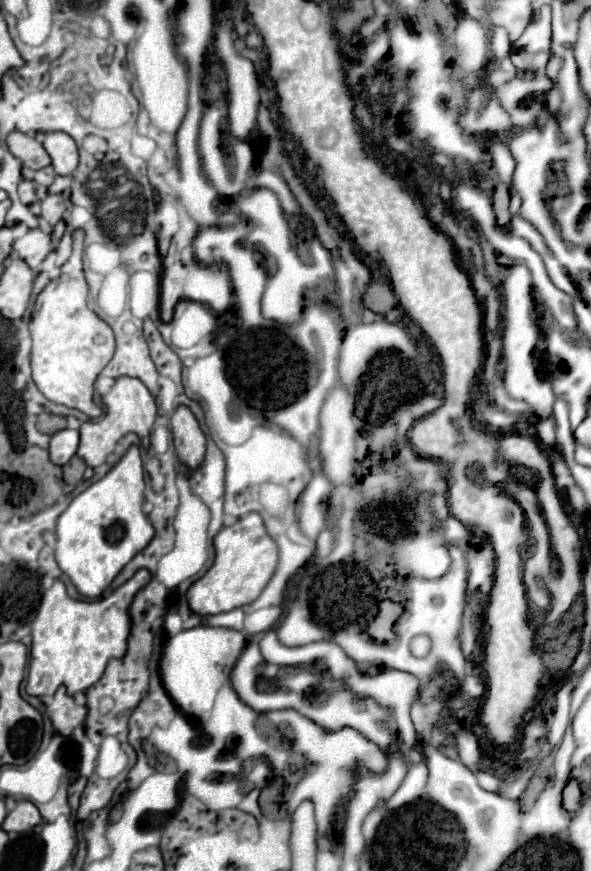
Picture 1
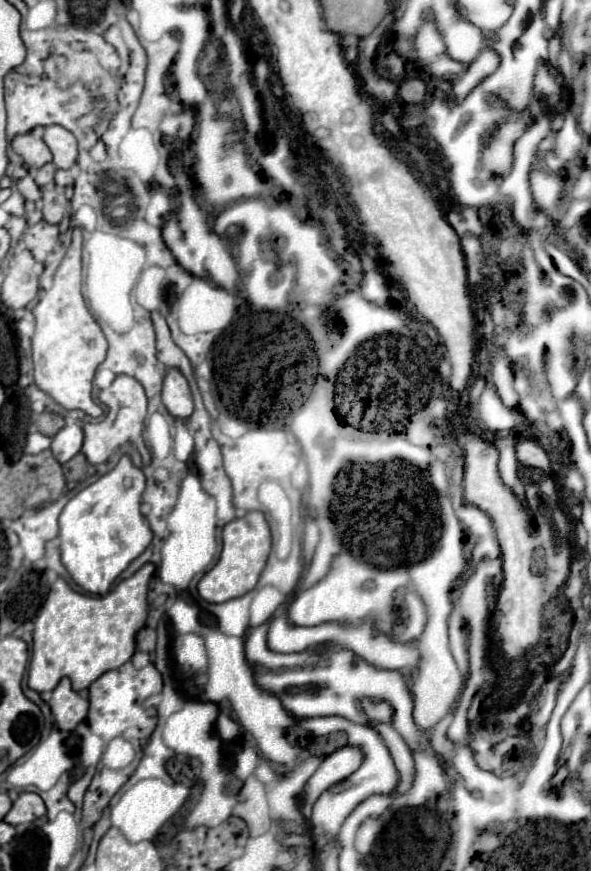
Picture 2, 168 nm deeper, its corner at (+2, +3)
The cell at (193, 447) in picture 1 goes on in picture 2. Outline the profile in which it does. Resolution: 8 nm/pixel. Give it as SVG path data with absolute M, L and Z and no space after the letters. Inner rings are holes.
M166 369L162 383L162 403L170 411L170 415L186 419L192 413L192 395L186 377L180 369Z

